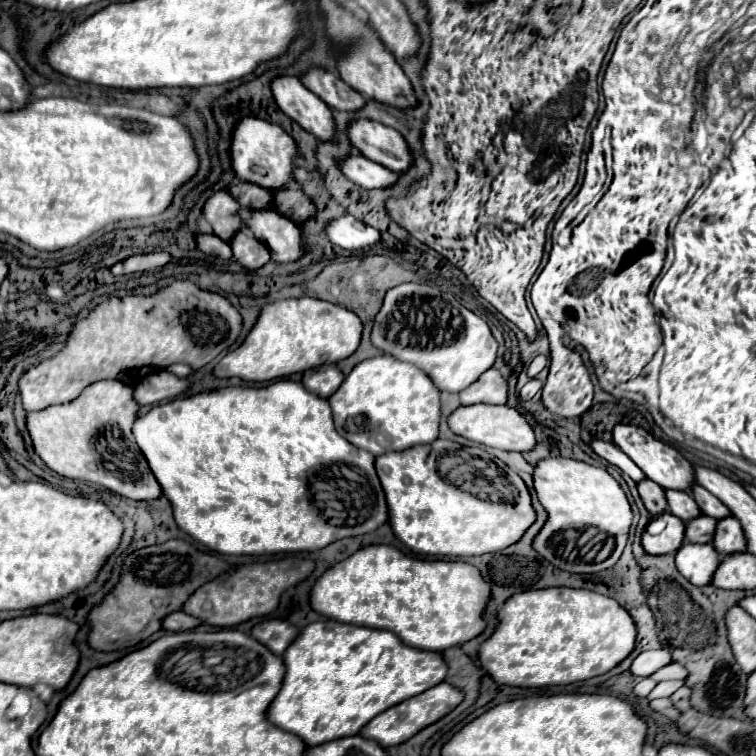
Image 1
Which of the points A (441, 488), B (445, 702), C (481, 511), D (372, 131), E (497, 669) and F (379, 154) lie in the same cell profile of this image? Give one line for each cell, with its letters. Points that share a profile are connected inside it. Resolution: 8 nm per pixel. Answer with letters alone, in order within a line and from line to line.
A C
B
D F
E

